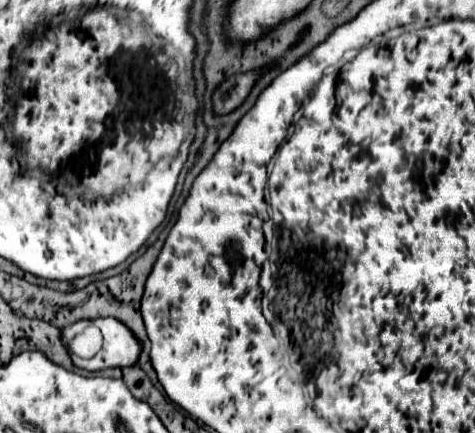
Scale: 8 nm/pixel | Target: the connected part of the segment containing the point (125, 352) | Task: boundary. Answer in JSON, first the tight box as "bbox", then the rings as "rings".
{"bbox":[63,318,143,370],"rings":[[[95,318],[95,320],[79,320],[67,328],[63,328],[65,344],[71,342],[79,332],[87,326],[97,326],[103,332],[103,348],[91,360],[83,360],[73,356],[75,366],[85,370],[105,370],[105,368],[127,368],[137,364],[139,354],[143,350],[141,340],[119,320],[115,318]]]}

